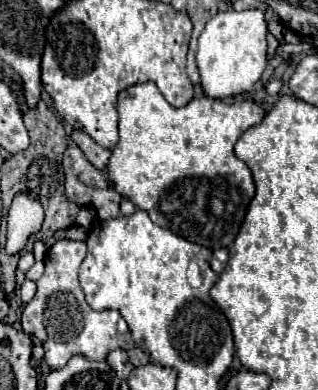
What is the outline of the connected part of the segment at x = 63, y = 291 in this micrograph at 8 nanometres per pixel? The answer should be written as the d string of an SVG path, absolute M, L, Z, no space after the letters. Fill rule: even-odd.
M56 241L48 251L46 271L38 281L38 291L22 311L22 329L42 341L44 361L50 369L62 369L74 355L82 355L88 361L106 361L110 351L128 351L134 347L130 329L118 311L94 311L88 307L78 285L78 269L84 257L84 241Z

